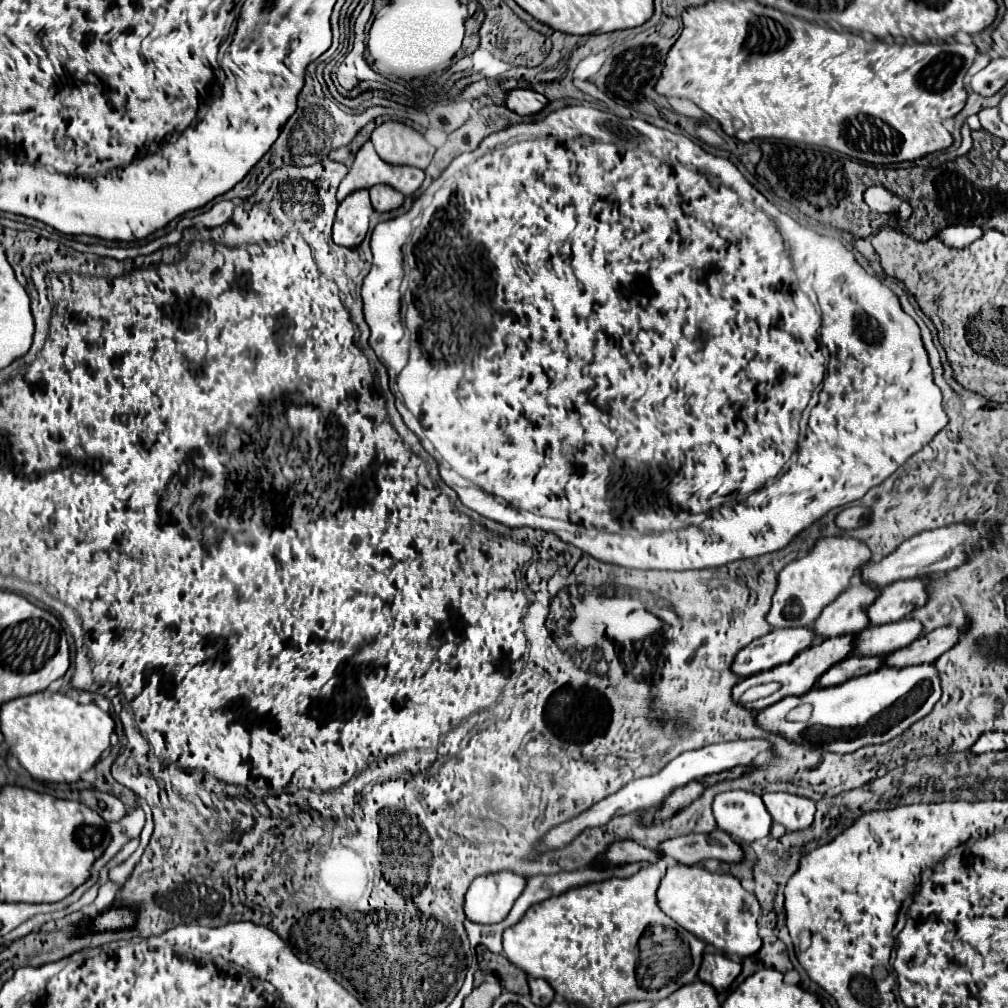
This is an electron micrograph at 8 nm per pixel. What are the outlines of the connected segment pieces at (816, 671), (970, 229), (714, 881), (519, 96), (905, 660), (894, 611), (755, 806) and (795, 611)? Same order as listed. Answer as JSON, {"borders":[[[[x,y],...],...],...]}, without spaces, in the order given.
{"borders":[[[[844,634],[844,636],[820,640],[820,642],[816,642],[814,646],[806,648],[804,652],[800,652],[800,654],[798,654],[794,660],[790,660],[788,664],[780,664],[780,666],[776,666],[776,668],[772,668],[772,670],[766,670],[766,672],[760,672],[760,674],[754,674],[754,676],[744,678],[740,684],[736,684],[736,688],[734,688],[734,692],[732,692],[732,694],[734,694],[734,700],[738,700],[750,686],[756,686],[756,684],[762,684],[762,682],[780,682],[782,688],[780,688],[778,692],[770,694],[768,698],[756,700],[756,702],[754,702],[754,708],[756,708],[756,710],[762,710],[762,708],[766,708],[766,706],[770,706],[770,704],[776,704],[778,700],[782,700],[782,698],[786,698],[786,696],[800,696],[800,694],[804,694],[804,690],[810,690],[810,688],[816,684],[816,680],[818,680],[830,666],[834,666],[836,662],[842,662],[842,660],[854,650],[854,640],[856,640],[856,634]]],[[[948,226],[942,232],[938,232],[938,238],[954,248],[966,248],[970,242],[978,240],[982,236],[982,228],[978,226]]],[[[674,864],[666,870],[666,876],[660,882],[658,906],[664,914],[676,920],[678,926],[724,954],[752,956],[762,946],[762,940],[758,938],[760,904],[756,896],[746,892],[740,880],[730,874],[714,874],[702,866]]],[[[512,90],[508,92],[508,98],[506,98],[506,106],[520,116],[538,114],[546,104],[548,104],[548,98],[534,90]]],[[[942,626],[936,628],[916,642],[912,642],[906,648],[900,648],[898,652],[892,652],[886,660],[884,666],[912,666],[912,664],[924,664],[924,662],[934,662],[940,654],[950,650],[950,646],[960,640],[962,630],[956,626]]],[[[926,576],[888,584],[878,596],[878,600],[868,608],[870,624],[880,626],[888,622],[898,622],[906,618],[912,610],[922,608],[930,596],[928,586],[930,584]]],[[[744,790],[722,792],[714,798],[714,818],[734,840],[754,842],[770,834],[770,814],[760,796]]],[[[828,536],[816,540],[810,552],[796,562],[790,562],[778,576],[778,588],[772,596],[772,608],[768,612],[768,622],[774,628],[794,628],[812,626],[824,606],[836,600],[850,584],[852,578],[860,574],[862,566],[870,560],[870,548],[850,536]]]]}

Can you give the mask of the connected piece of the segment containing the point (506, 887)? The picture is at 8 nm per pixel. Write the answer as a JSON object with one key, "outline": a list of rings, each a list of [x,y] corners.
{"outline":[[[500,872],[476,878],[464,896],[464,914],[476,924],[504,920],[522,894],[526,880],[514,872]]]}

